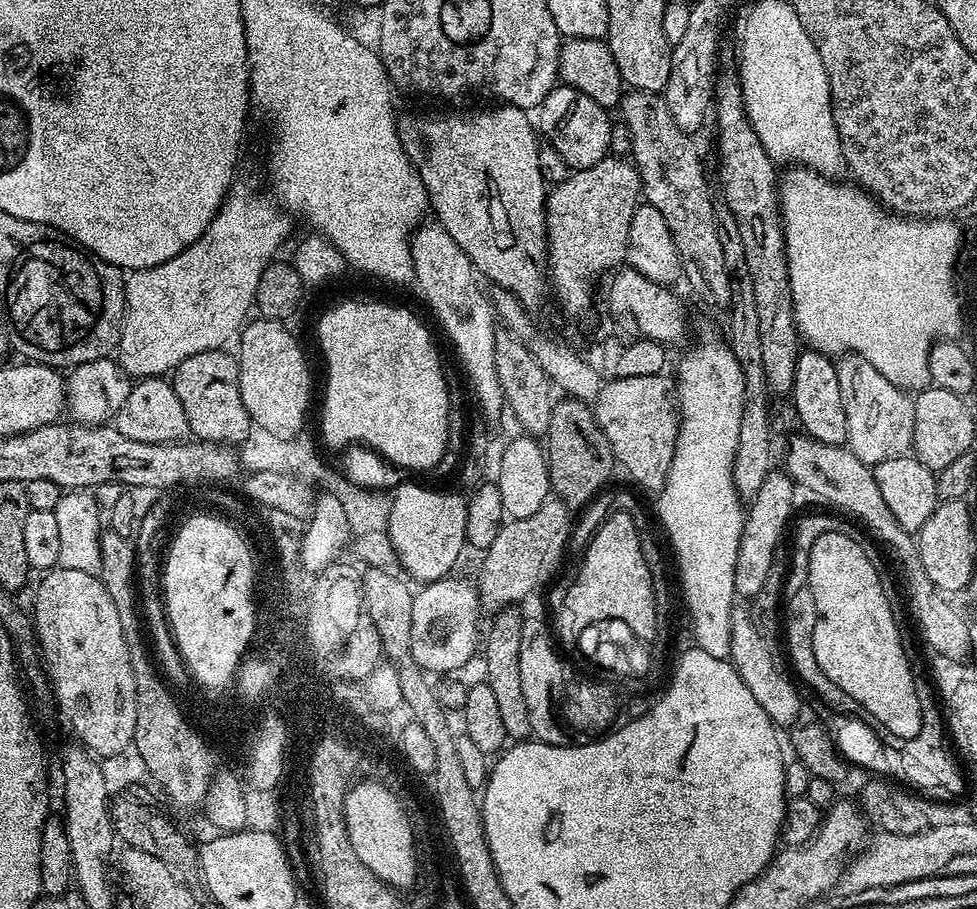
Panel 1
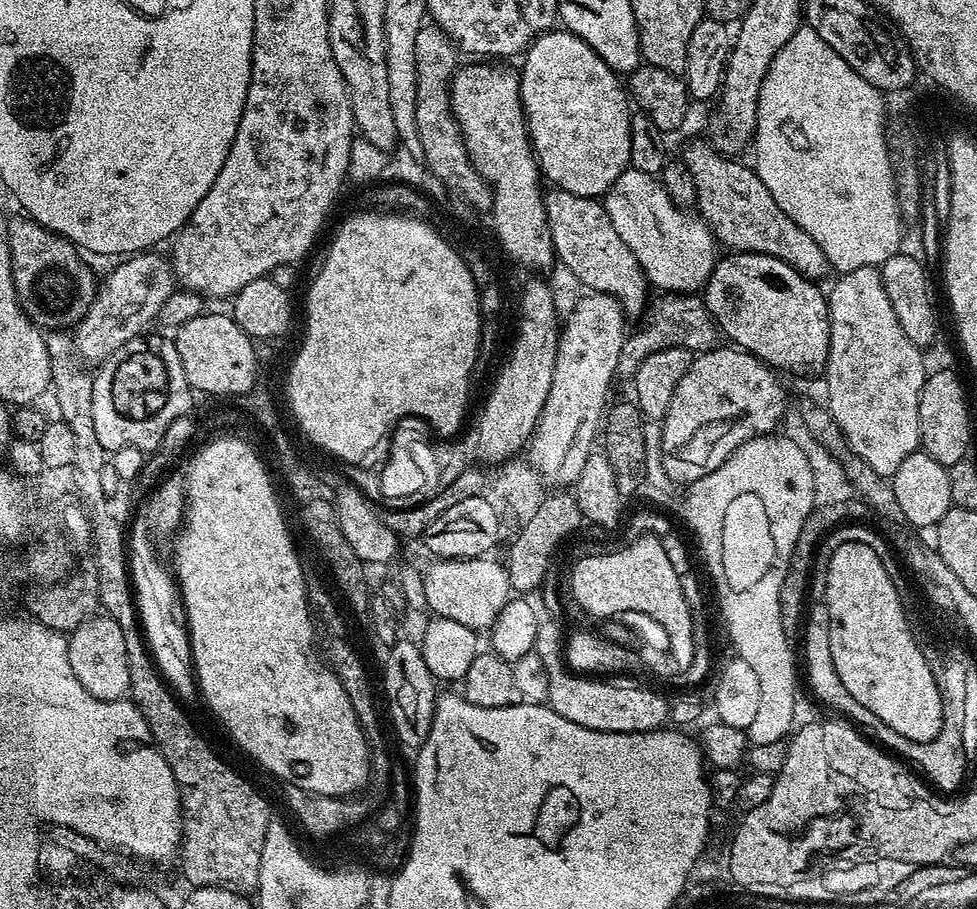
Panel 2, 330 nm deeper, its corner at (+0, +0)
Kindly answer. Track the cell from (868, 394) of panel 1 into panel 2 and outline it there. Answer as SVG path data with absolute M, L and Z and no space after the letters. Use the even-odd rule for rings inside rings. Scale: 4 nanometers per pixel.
M858 266L858 270L837 275L836 285L827 289L830 318L830 354L826 369L829 396L826 405L851 451L862 457L878 475L891 478L910 454L920 448L918 402L926 379L924 355L903 333L894 306L883 288L879 267Z

